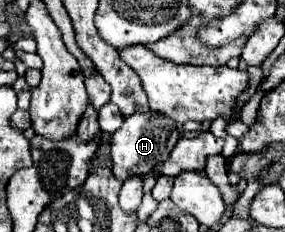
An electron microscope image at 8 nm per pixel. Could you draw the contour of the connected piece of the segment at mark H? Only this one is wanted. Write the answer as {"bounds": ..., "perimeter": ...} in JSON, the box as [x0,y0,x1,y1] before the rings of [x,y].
{"bounds":[111,112,181,180],"perimeter":[[[139,112],[137,116],[125,116],[119,130],[111,136],[111,164],[113,174],[121,180],[133,176],[133,174],[147,174],[161,166],[161,162],[167,160],[171,150],[175,148],[177,140],[181,138],[181,132],[177,124],[169,116],[161,116],[159,112]]]}

